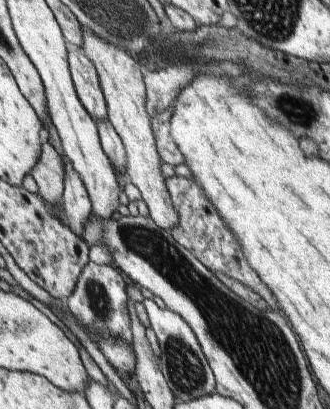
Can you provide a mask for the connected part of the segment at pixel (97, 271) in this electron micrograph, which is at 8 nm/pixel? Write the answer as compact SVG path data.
M89 262L79 276L76 288L65 299L64 305L82 326L95 330L98 334L113 336L133 346L132 319L130 318L130 298L127 294L128 280L120 269L112 264Z

